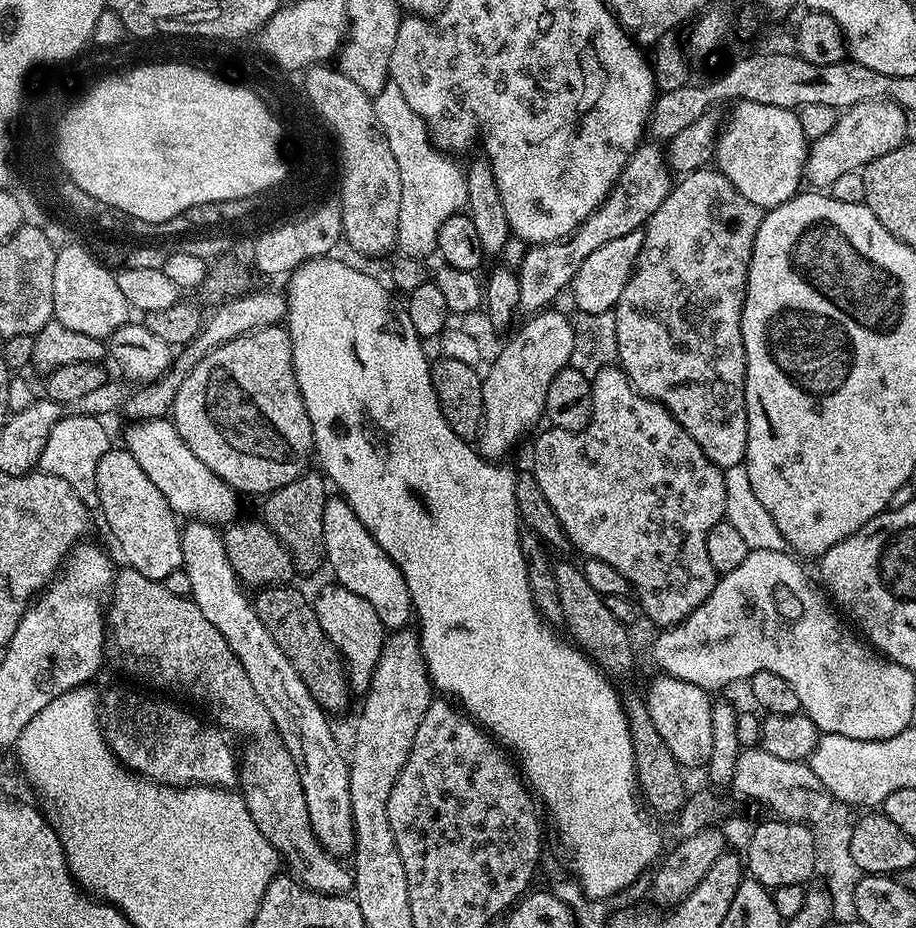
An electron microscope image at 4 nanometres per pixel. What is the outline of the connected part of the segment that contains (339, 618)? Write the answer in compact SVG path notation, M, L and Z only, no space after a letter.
M331 586L320 597L315 597L314 607L318 614L318 622L324 633L334 642L334 646L340 652L344 660L344 666L348 670L348 686L353 693L367 693L372 682L372 675L378 666L378 658L384 649L386 630L378 618L378 613L366 598L358 598L350 590L339 586Z

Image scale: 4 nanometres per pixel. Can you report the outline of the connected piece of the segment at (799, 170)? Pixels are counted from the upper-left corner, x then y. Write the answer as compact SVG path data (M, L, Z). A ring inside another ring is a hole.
M745 100L739 101L733 108L736 109L733 110L729 120L727 117L716 144L715 167L735 186L738 194L742 194L742 198L750 198L754 206L765 210L782 206L782 202L794 198L801 191L804 163L808 160L810 141L802 130L799 115L790 108L762 106L762 102Z

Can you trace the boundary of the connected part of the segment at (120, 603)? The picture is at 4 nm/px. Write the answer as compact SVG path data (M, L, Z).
M125 567L124 572L117 571L110 589L110 599L106 604L106 656L124 672L132 676L141 676L152 684L161 684L172 692L189 692L202 707L208 708L207 715L219 727L229 734L241 736L248 740L242 744L240 761L239 791L244 804L250 810L250 818L254 818L254 826L262 830L266 842L273 844L281 857L288 856L290 875L309 888L312 892L323 892L325 896L342 896L352 892L352 874L344 868L339 859L333 858L318 842L314 830L310 826L310 814L306 810L306 794L302 790L300 768L296 759L286 750L274 722L270 718L270 710L262 706L262 698L254 694L254 686L250 686L250 678L246 678L246 670L242 670L242 662L230 650L226 638L218 634L216 627L206 619L206 614L198 610L198 606L187 595L172 592L167 583L148 580L134 569Z

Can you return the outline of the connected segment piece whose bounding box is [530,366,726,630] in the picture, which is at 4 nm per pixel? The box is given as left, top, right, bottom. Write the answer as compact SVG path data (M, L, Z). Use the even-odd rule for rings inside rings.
M619 366L606 367L596 376L591 377L591 381L592 417L590 422L581 432L567 432L561 428L549 427L548 432L542 433L536 440L536 449L532 452L530 468L536 477L538 486L542 486L542 494L546 494L546 502L550 502L554 514L558 514L558 522L562 522L562 530L566 530L569 545L573 549L577 548L582 554L581 557L610 562L610 566L614 566L614 570L618 570L618 574L622 574L622 578L626 578L634 596L636 592L635 599L638 601L639 611L643 615L645 612L654 623L661 624L659 626L661 629L668 630L672 625L685 620L691 612L698 610L698 606L702 606L702 602L706 602L706 598L710 598L716 585L718 574L714 570L714 566L710 566L710 554L706 554L706 534L718 521L725 519L726 482L724 481L724 469L714 462L710 462L710 458L706 458L702 446L698 446L698 442L694 442L694 438L690 438L690 434L686 434L686 430L670 414L670 410L666 410L656 400L643 396L629 382L623 368Z

